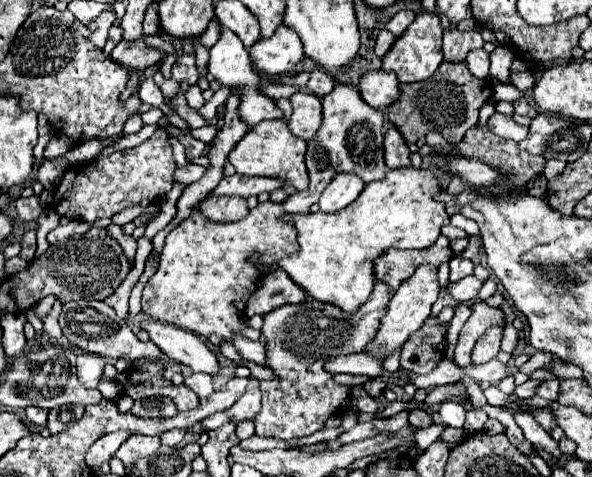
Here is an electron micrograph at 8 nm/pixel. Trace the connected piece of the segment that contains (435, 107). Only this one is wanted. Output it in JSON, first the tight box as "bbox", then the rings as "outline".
{"bbox":[389,61,491,143],"outline":[[[443,61],[431,79],[421,83],[401,83],[401,99],[389,107],[389,119],[403,133],[407,143],[417,143],[429,131],[439,131],[449,143],[461,141],[461,137],[479,123],[479,109],[491,99],[491,81],[479,79],[469,73],[467,63]]]}

